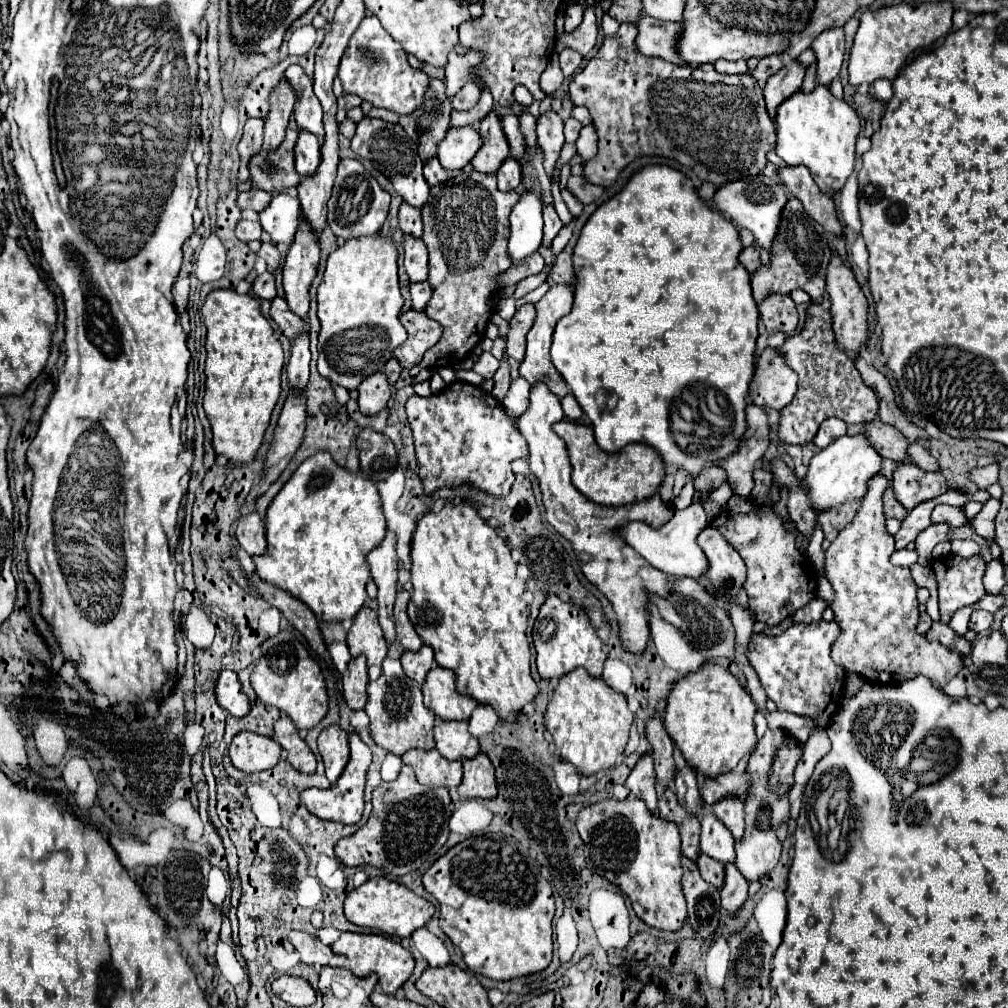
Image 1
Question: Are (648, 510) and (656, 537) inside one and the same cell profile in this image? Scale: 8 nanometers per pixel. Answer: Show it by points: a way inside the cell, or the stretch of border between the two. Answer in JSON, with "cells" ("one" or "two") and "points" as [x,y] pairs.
{"cells":"two","points":[[624,525],[631,521],[642,521],[650,523],[653,527],[660,527],[666,524],[668,520],[670,520],[670,518],[674,515],[675,510]]}

